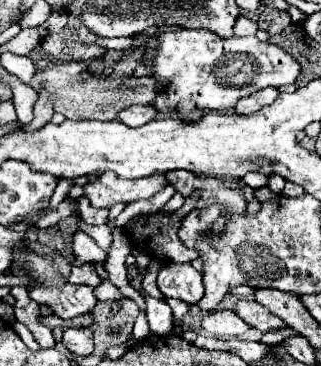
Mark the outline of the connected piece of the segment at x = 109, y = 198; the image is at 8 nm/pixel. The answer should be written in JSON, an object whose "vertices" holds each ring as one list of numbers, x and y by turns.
{"vertices":[[103,173,97,181,87,183,85,195,91,199,93,207,111,207,115,203,131,203,139,199,149,199,153,193,167,185,163,173,143,177,143,179,121,179,113,173]]}

